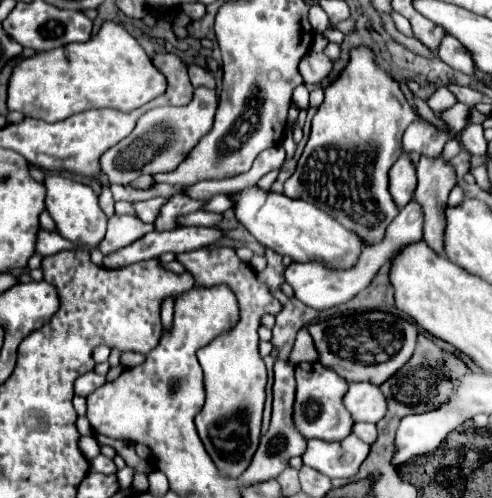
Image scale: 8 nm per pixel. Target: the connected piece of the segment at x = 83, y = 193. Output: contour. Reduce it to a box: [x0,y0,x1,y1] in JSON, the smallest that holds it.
[44,176,108,266]

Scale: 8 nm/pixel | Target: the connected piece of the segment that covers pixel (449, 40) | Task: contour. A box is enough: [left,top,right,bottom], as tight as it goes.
[438,36,476,76]

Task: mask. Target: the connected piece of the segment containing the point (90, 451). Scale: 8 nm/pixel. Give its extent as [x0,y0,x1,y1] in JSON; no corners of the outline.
[80,436,100,460]

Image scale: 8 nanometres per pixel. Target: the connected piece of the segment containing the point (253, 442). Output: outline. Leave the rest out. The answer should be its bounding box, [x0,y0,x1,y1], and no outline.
[176,248,282,478]

